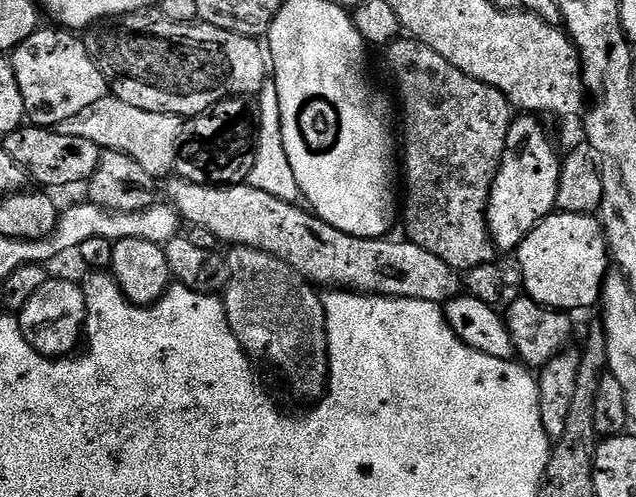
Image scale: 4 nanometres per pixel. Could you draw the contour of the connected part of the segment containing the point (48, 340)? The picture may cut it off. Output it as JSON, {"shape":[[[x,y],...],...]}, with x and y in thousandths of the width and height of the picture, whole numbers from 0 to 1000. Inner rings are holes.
{"shape":[[[79,557],[30,626],[36,676],[74,720],[113,714],[129,694],[134,668],[135,600],[126,569]],[[121,696],[121,698],[119,698]]]}

